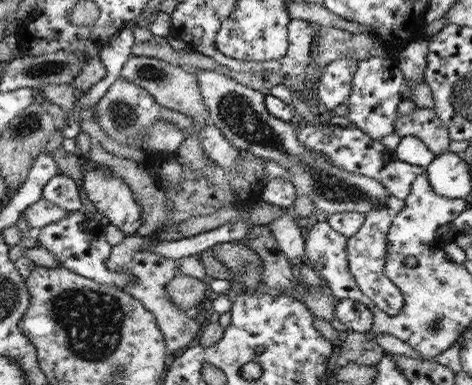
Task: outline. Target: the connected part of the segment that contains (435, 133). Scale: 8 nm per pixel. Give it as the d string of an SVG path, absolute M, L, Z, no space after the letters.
M415 105L411 113L398 115L395 119L395 133L400 137L416 136L436 156L449 152L449 133L434 109Z

